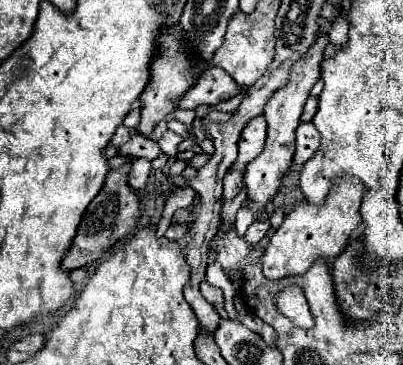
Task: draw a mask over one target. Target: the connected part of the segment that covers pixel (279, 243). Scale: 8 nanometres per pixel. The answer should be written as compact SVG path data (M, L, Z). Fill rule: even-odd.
M344 179L344 183L336 183L336 191L328 197L324 207L312 207L304 203L288 213L282 225L272 235L264 255L262 255L262 273L270 281L280 281L286 275L304 275L316 261L324 261L332 265L332 261L346 249L350 243L354 229L360 227L360 199L364 187L356 183L356 179Z

